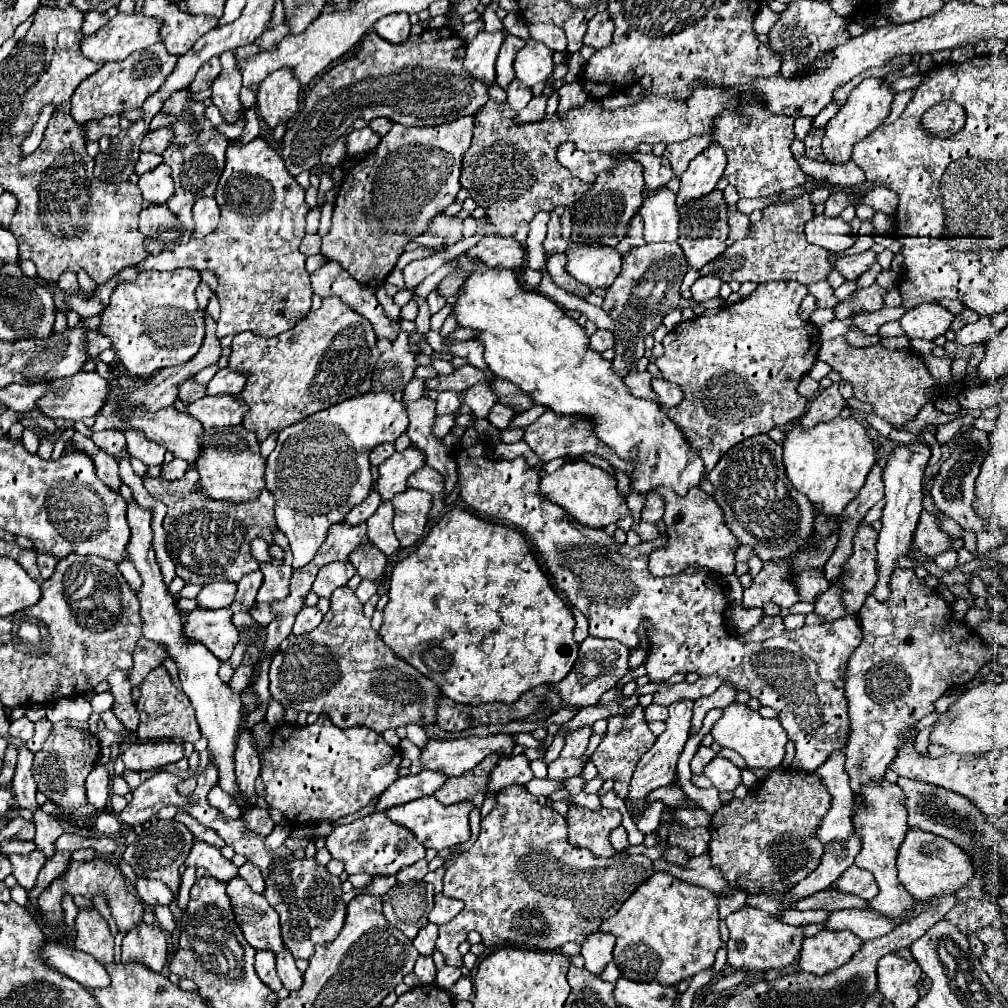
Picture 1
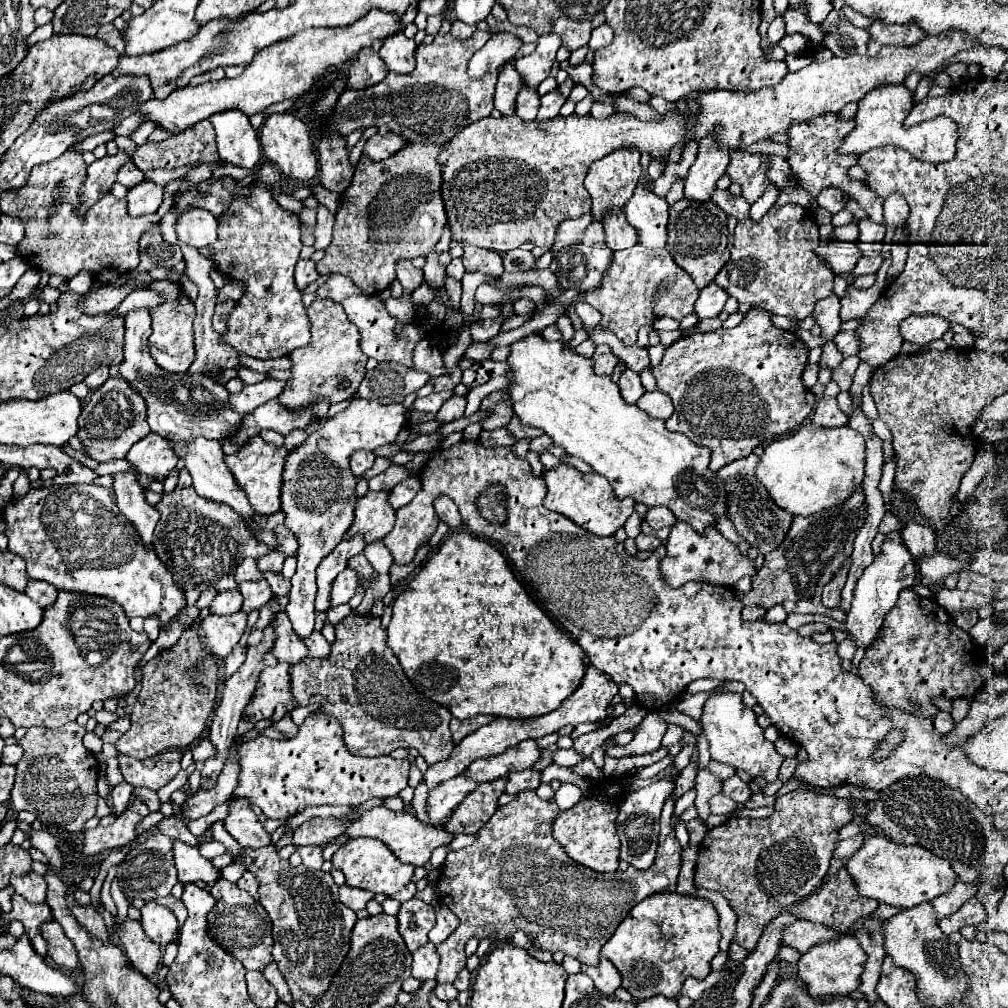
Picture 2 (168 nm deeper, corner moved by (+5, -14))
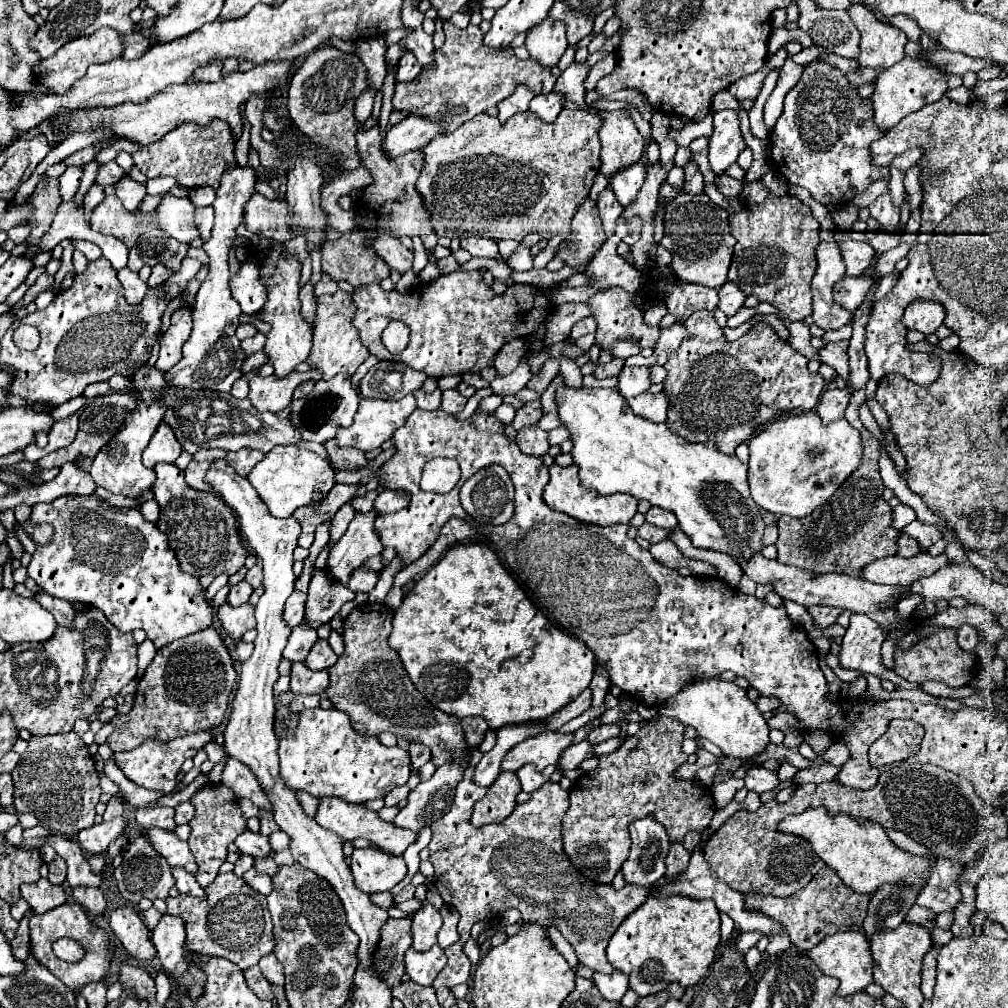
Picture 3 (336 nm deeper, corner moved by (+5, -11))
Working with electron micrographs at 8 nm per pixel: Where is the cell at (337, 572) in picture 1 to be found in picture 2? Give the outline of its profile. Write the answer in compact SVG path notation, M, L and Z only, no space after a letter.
M343 570L343 574L339 574L339 578L335 578L335 582L331 584L331 608L339 606L339 604L347 604L351 600L351 596L355 594L357 588L357 574L353 570Z

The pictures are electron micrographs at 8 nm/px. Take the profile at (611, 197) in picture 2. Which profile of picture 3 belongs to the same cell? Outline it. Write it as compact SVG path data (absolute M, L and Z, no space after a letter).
M601 111L603 123L599 127L601 139L601 173L609 179L619 169L633 165L641 159L645 139L637 131L627 111Z

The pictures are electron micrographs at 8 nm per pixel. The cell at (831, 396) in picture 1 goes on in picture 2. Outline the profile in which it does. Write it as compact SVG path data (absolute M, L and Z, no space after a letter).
M823 396L811 414L811 422L815 426L823 426L823 428L839 428L839 426L845 426L849 422L849 418L839 410L835 398Z

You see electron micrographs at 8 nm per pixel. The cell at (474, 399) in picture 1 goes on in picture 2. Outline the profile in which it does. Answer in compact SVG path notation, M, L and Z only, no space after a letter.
M491 392L481 400L481 412L487 412L485 418L479 420L483 430L493 430L493 428L503 428L513 416L513 406L511 400L507 398L505 392Z

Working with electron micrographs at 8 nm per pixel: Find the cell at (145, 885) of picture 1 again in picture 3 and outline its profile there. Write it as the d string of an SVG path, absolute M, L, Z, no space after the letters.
M163 915L159 925L153 929L151 941L157 949L157 957L163 969L181 987L187 987L187 995L199 995L199 991L203 991L203 973L199 971L199 967L193 969L191 959L187 959L183 919Z

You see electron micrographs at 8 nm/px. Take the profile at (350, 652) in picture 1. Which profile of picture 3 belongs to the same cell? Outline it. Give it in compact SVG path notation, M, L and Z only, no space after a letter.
M365 603L351 611L343 621L343 639L345 653L329 669L331 685L327 697L335 703L337 709L345 711L351 717L353 729L363 735L379 735L391 731L397 737L403 737L413 743L423 743L431 749L431 761L439 767L451 759L467 755L467 743L457 717L447 715L433 707L411 683L397 651L387 645L391 633L393 609L385 603Z

